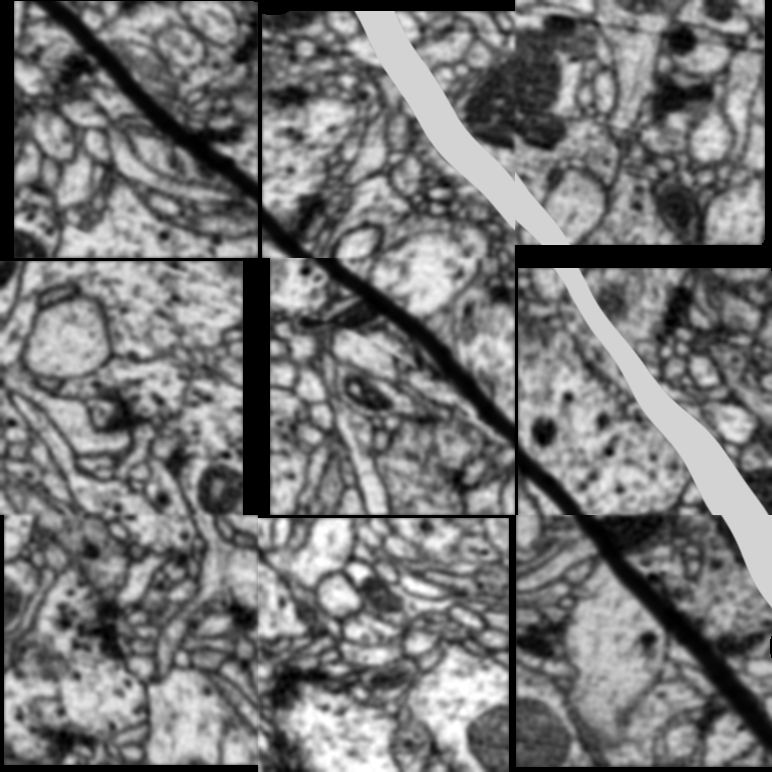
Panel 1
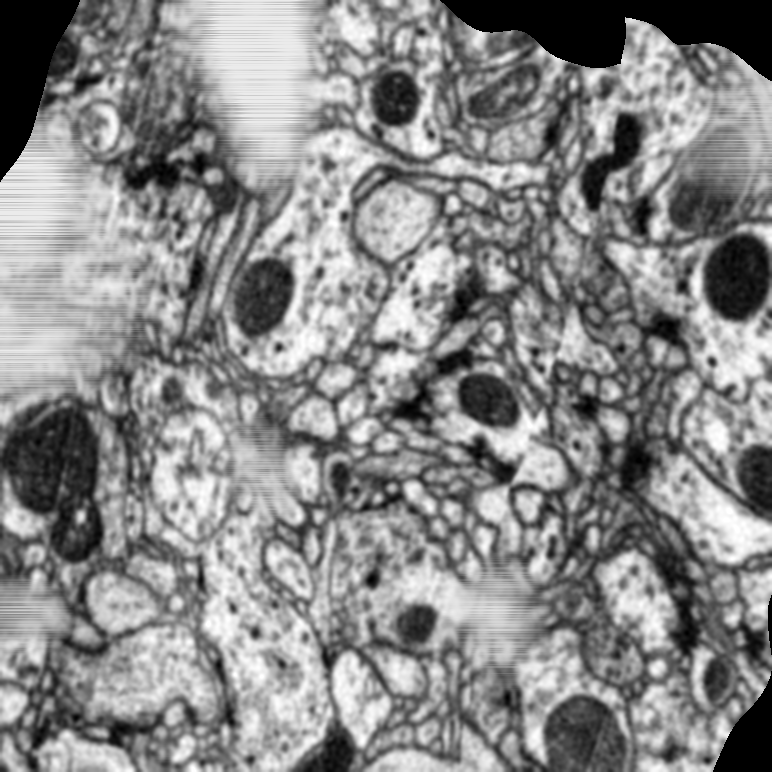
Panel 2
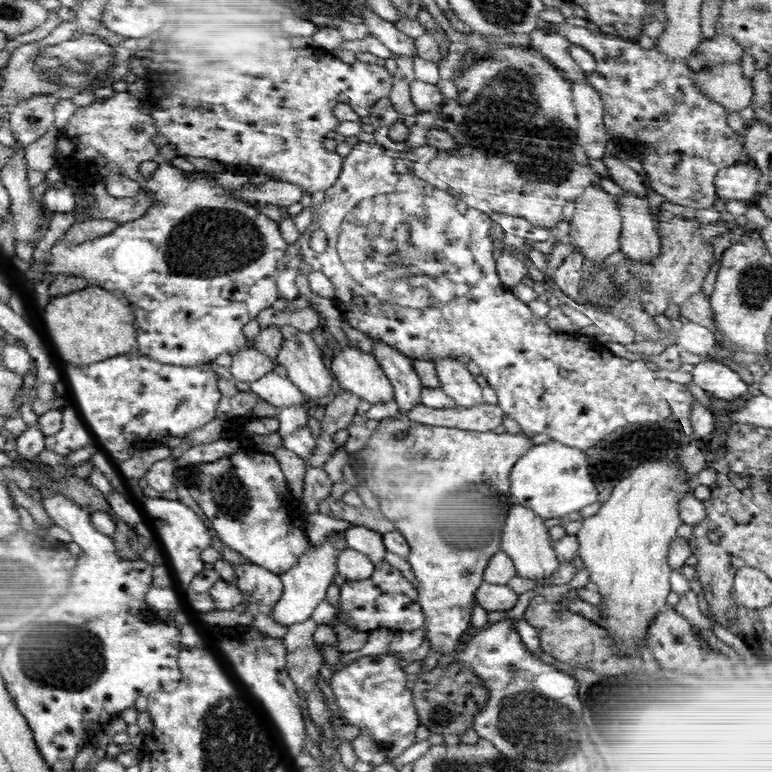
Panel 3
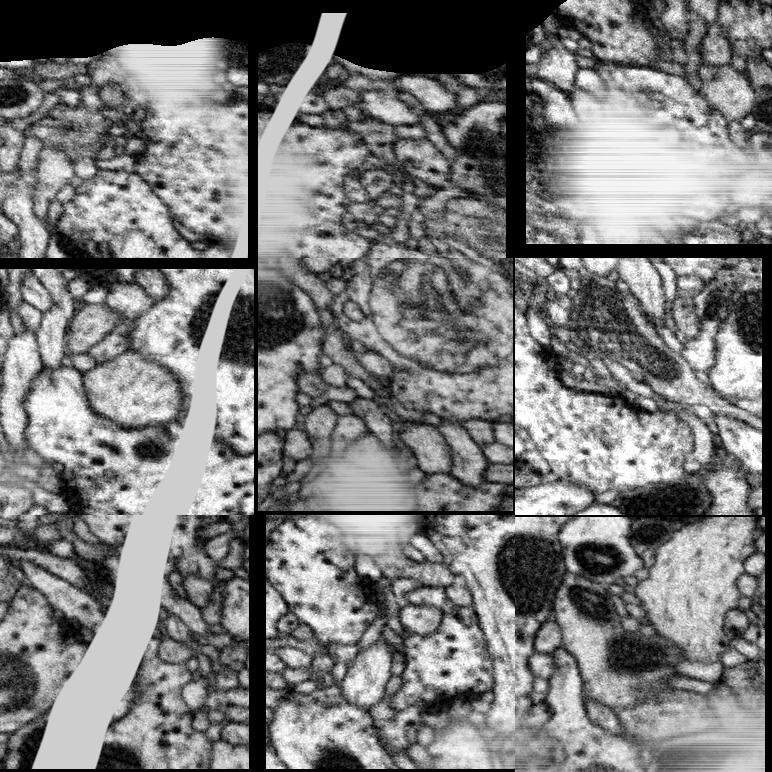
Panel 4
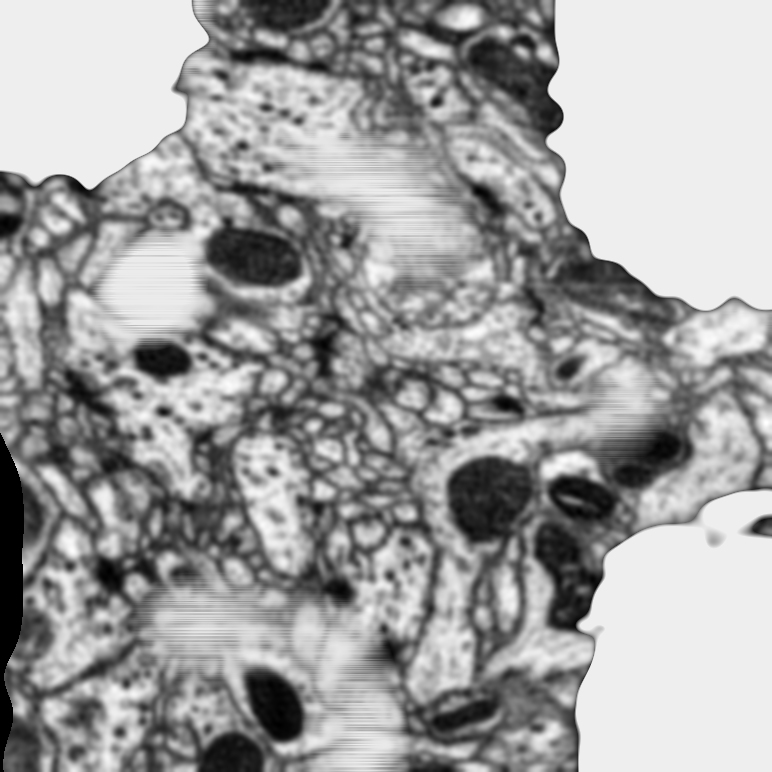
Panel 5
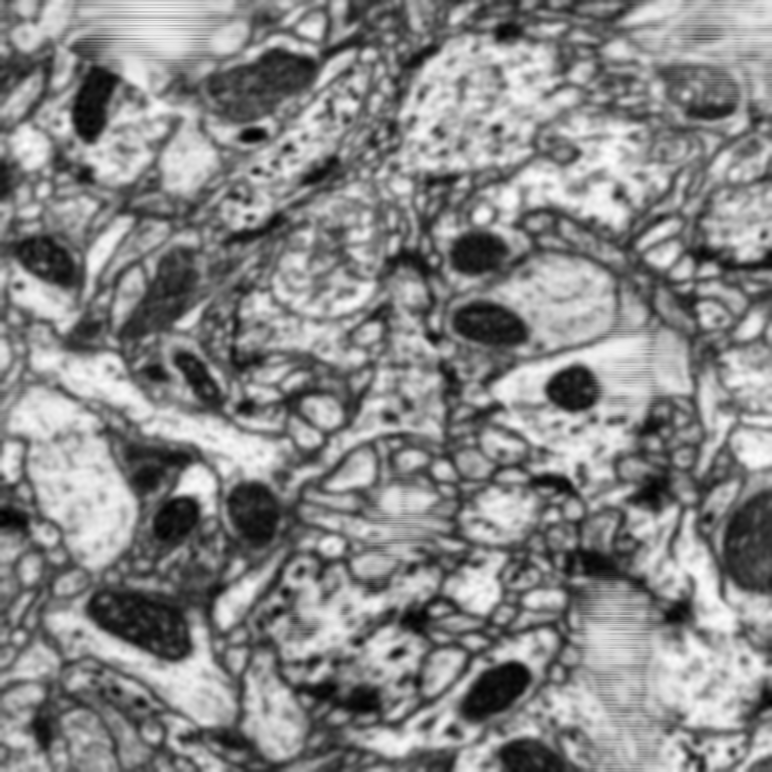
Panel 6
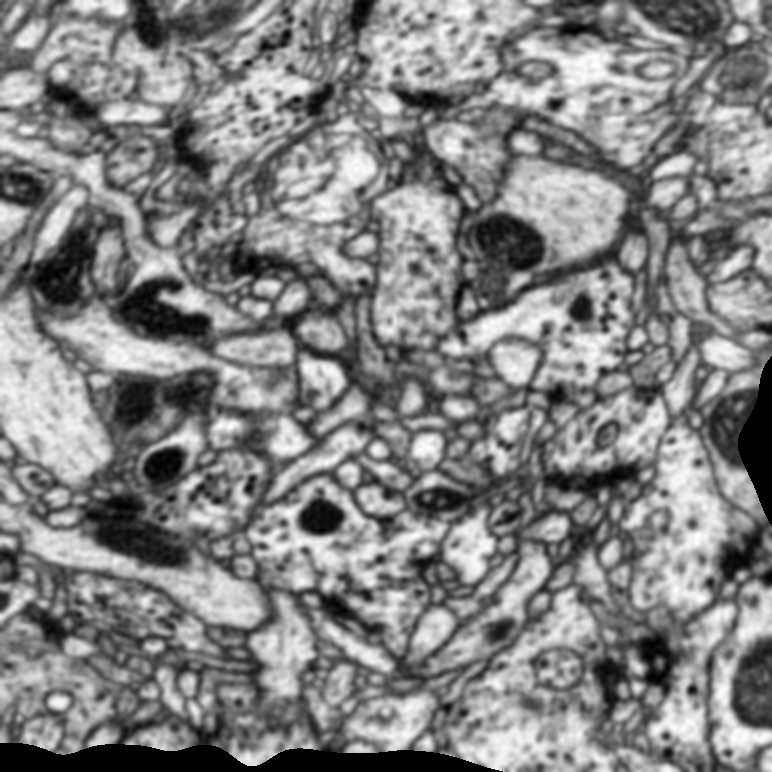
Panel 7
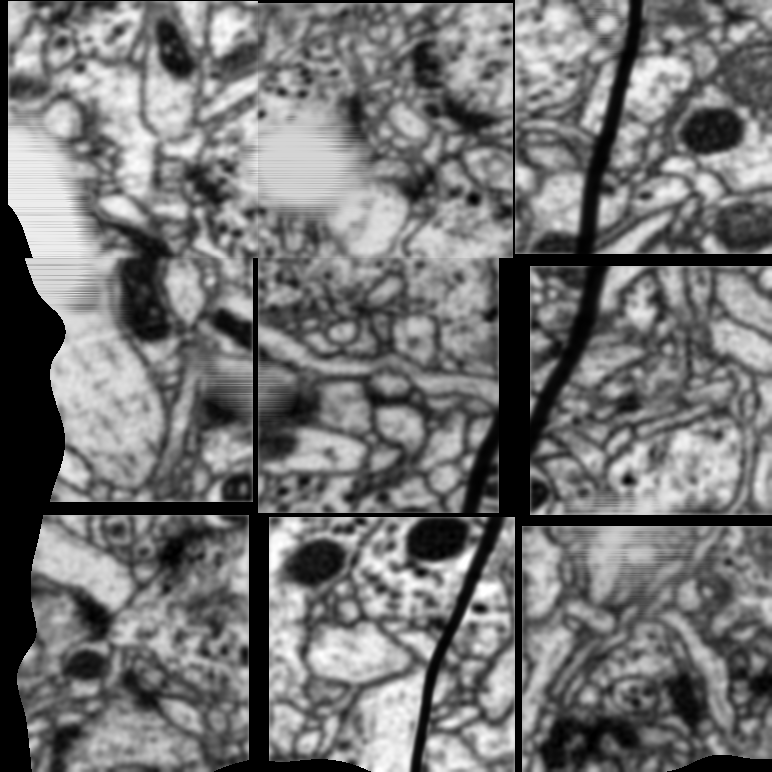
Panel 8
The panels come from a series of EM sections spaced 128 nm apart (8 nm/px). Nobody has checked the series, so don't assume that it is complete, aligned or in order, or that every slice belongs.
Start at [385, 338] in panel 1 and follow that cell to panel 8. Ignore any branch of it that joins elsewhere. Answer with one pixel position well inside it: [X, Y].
[390, 386]

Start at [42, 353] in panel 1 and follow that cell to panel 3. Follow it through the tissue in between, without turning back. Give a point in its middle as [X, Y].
[84, 327]

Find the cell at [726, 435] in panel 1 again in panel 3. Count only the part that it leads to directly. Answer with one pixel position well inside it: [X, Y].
[760, 412]

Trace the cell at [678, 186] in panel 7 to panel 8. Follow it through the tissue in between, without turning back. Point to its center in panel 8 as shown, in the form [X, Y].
[661, 191]

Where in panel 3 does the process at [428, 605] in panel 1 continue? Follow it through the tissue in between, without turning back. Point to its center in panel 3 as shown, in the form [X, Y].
[361, 539]

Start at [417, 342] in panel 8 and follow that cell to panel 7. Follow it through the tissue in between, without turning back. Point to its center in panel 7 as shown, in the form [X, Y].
[269, 240]

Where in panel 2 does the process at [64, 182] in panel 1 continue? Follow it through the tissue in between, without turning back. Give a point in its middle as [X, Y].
[339, 88]

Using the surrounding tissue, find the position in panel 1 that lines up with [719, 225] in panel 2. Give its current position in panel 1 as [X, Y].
[12, 630]

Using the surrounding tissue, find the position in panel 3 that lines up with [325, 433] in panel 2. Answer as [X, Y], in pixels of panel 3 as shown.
[305, 369]

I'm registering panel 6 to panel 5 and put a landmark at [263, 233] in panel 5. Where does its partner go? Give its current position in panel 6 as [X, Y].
[470, 226]

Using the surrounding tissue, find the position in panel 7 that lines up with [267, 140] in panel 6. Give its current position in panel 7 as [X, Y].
[250, 78]

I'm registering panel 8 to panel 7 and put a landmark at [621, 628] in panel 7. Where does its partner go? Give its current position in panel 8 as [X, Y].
[706, 660]

